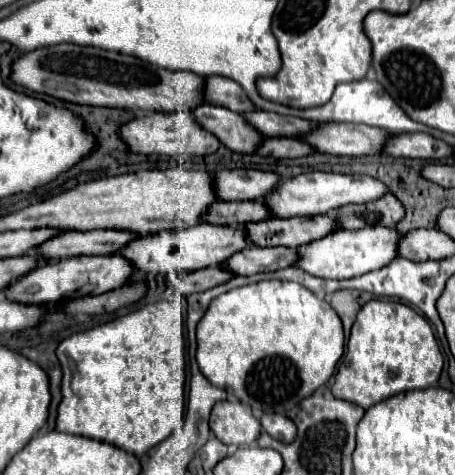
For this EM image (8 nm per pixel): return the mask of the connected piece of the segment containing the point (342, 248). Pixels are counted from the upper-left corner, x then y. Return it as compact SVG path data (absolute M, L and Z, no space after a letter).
M374 226L364 230L338 230L336 234L330 234L328 238L322 238L322 242L312 242L312 246L300 248L300 268L308 274L320 276L320 278L356 278L360 274L368 274L372 270L380 270L388 266L392 260L398 258L398 244L402 234L394 226Z

